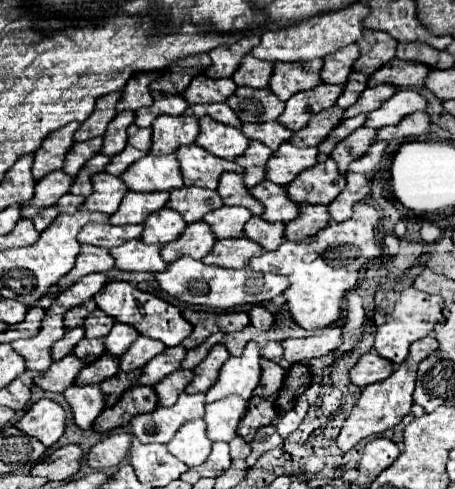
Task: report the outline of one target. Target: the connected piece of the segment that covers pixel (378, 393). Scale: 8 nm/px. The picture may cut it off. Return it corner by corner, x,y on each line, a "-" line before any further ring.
425,336
417,342
411,344
411,350
409,350
409,356
405,362
401,362
395,372
383,380
383,382
377,382
377,384
371,384
367,388
363,388
357,404
353,406
351,414
347,416
343,428
341,428
341,434
337,436
337,446
347,452
351,450
359,440
367,438
367,436
373,436
373,434
379,434
383,430
389,430
393,428
395,424
399,424
403,420
403,416
407,416
411,412
411,406
413,406
413,388
415,388
415,378
417,378
417,366
423,358
427,358
431,352
435,352
439,348
439,342
437,338
433,336

